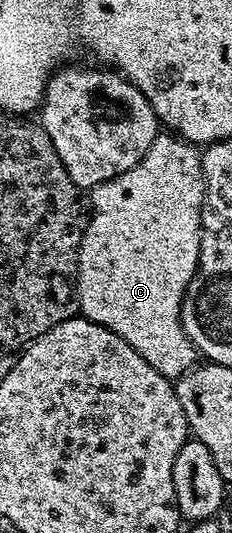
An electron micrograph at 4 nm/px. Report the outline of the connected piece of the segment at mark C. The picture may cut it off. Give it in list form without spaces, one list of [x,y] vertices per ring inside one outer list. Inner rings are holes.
[[[157,132],[154,143],[150,143],[150,151],[146,151],[146,155],[137,165],[130,167],[130,171],[122,171],[122,175],[102,183],[97,189],[91,190],[88,226],[80,244],[80,262],[76,264],[76,300],[79,312],[89,321],[98,323],[114,331],[114,335],[126,339],[126,343],[130,343],[130,347],[134,347],[134,351],[138,351],[138,355],[142,355],[142,359],[146,359],[146,363],[154,367],[154,371],[158,371],[163,377],[169,379],[183,377],[198,361],[198,354],[192,345],[192,340],[184,334],[184,328],[180,322],[180,305],[184,301],[185,293],[188,292],[188,285],[197,276],[200,268],[200,212],[203,202],[204,172],[197,146],[191,141],[183,141],[181,137],[171,132]]]

